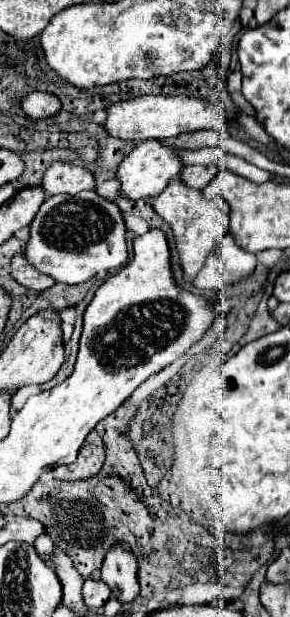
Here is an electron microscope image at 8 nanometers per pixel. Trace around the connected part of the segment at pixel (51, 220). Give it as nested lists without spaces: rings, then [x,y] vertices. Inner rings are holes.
[[[94,190],[76,196],[50,196],[32,222],[30,242],[24,252],[30,264],[38,266],[44,274],[52,274],[52,278],[62,284],[82,284],[98,272],[118,270],[128,260],[122,210]]]

